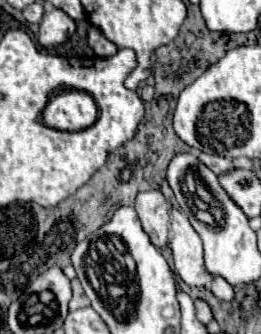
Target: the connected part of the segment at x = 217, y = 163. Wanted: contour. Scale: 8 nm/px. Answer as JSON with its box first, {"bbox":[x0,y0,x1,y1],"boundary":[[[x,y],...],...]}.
{"bbox":[198,154,234,174],"boundary":[[[200,154],[198,160],[202,160],[202,164],[206,164],[214,174],[222,174],[222,172],[230,172],[234,168],[234,164],[222,156],[212,156],[212,154]]]}

